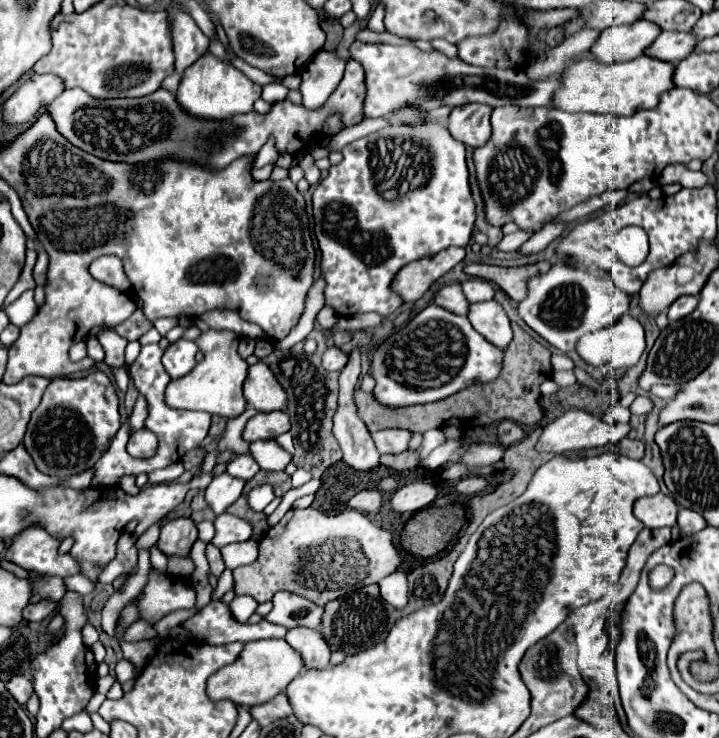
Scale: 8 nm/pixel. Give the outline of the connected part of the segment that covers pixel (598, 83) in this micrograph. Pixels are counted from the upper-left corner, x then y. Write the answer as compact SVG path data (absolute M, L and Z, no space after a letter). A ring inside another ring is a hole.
M640 55L632 61L614 63L614 65L598 65L594 59L574 61L560 79L560 87L552 97L552 105L556 109L568 113L610 113L610 115L632 115L640 109L652 109L658 103L658 97L672 89L674 65L666 61L658 61L646 55Z

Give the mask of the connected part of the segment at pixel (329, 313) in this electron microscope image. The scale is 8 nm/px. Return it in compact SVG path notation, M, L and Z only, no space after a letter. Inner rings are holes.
M324 305L324 307L320 309L320 313L316 315L316 321L320 323L320 327L322 327L324 331L328 331L328 329L338 321L338 317L336 317L336 313L334 313L334 309L332 309L332 307Z

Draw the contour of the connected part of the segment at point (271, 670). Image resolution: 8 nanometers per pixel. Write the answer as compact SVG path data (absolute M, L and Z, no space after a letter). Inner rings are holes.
M260 639L244 643L244 649L240 651L238 659L232 665L226 665L218 669L214 675L208 677L206 683L206 695L212 701L230 699L236 705L252 707L270 701L278 693L284 691L284 687L304 669L302 657L284 641L284 639Z

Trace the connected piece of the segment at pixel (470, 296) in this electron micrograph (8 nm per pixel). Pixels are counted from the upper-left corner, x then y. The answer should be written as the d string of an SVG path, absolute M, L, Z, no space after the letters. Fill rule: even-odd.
M466 279L466 281L460 281L462 285L462 293L464 297L470 301L470 303L476 303L476 301L488 301L494 297L494 289L488 281L482 281L482 279Z

